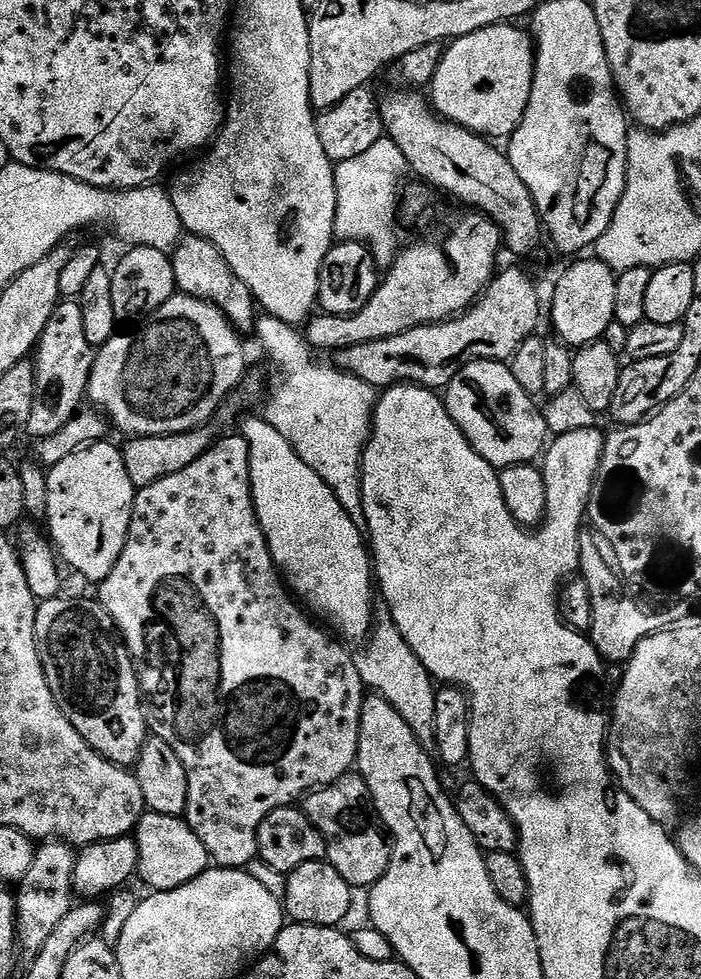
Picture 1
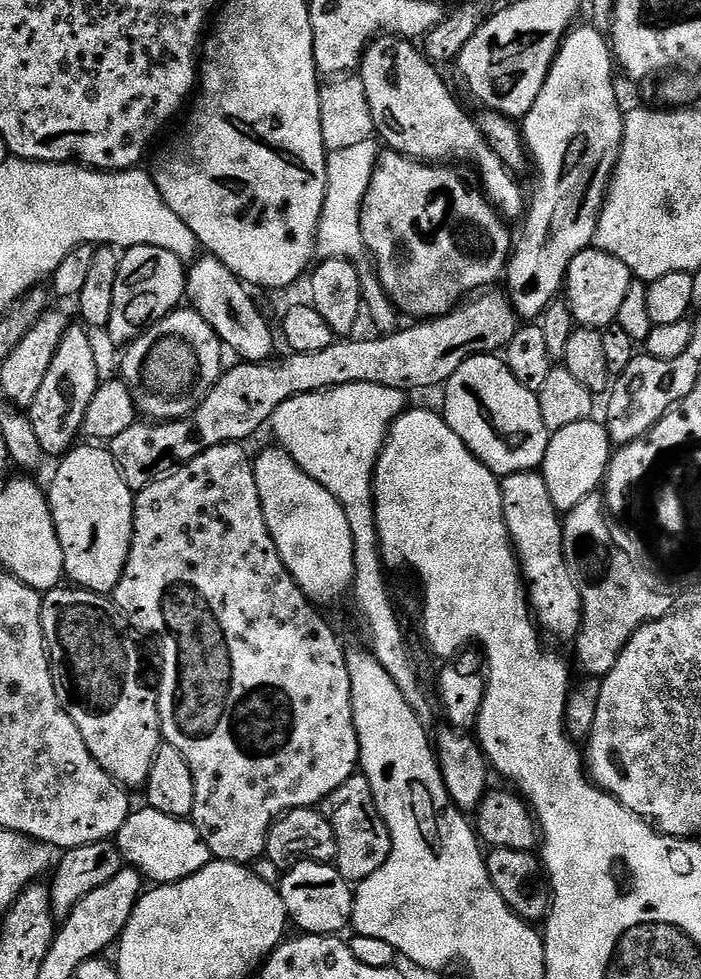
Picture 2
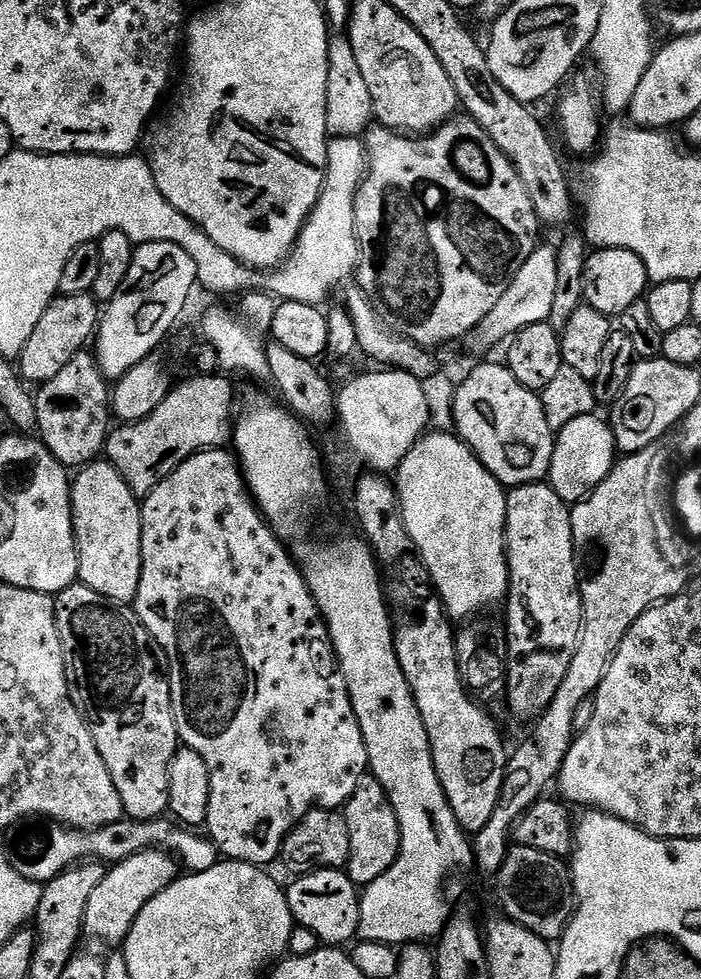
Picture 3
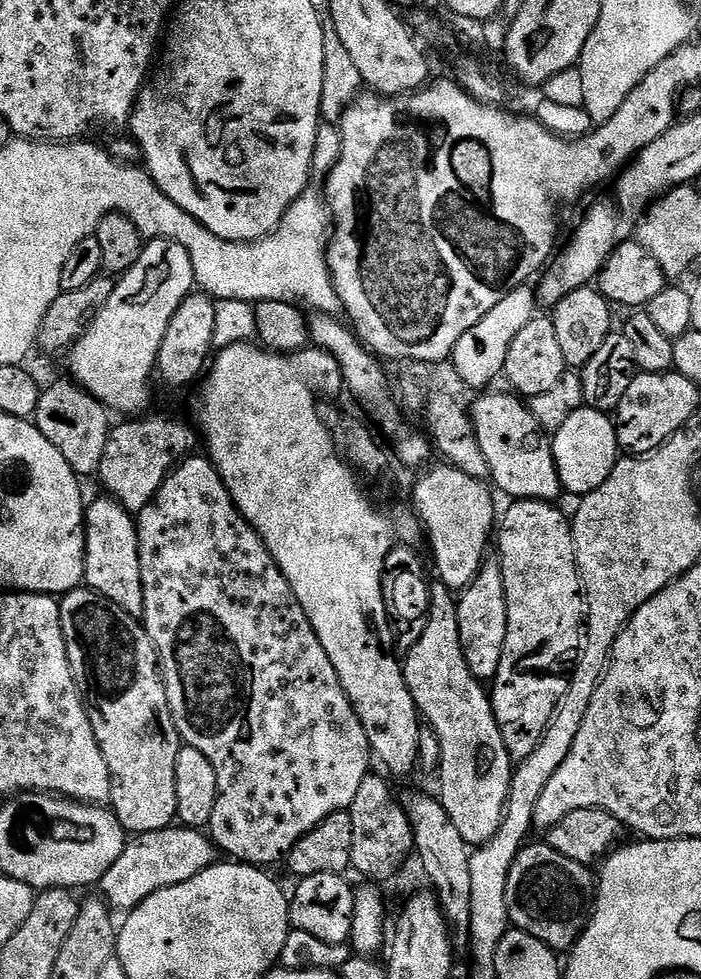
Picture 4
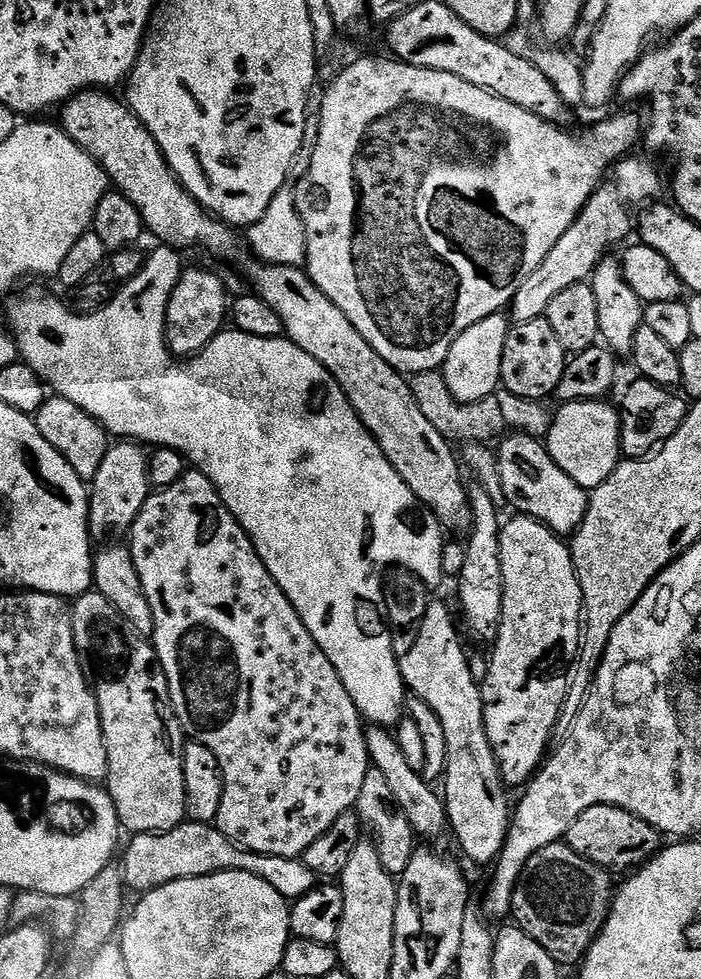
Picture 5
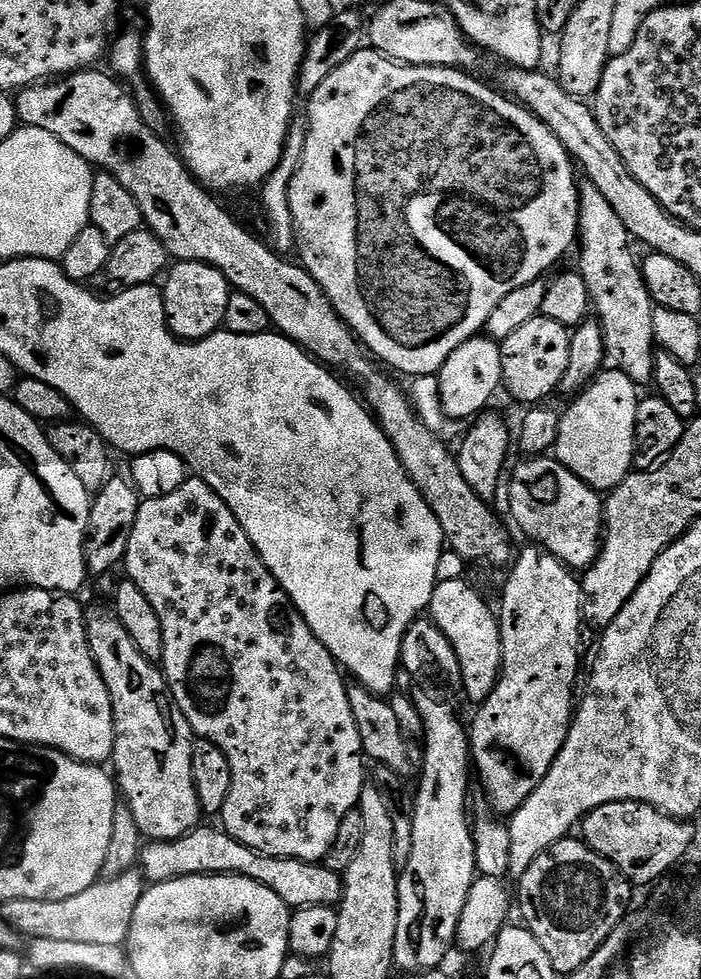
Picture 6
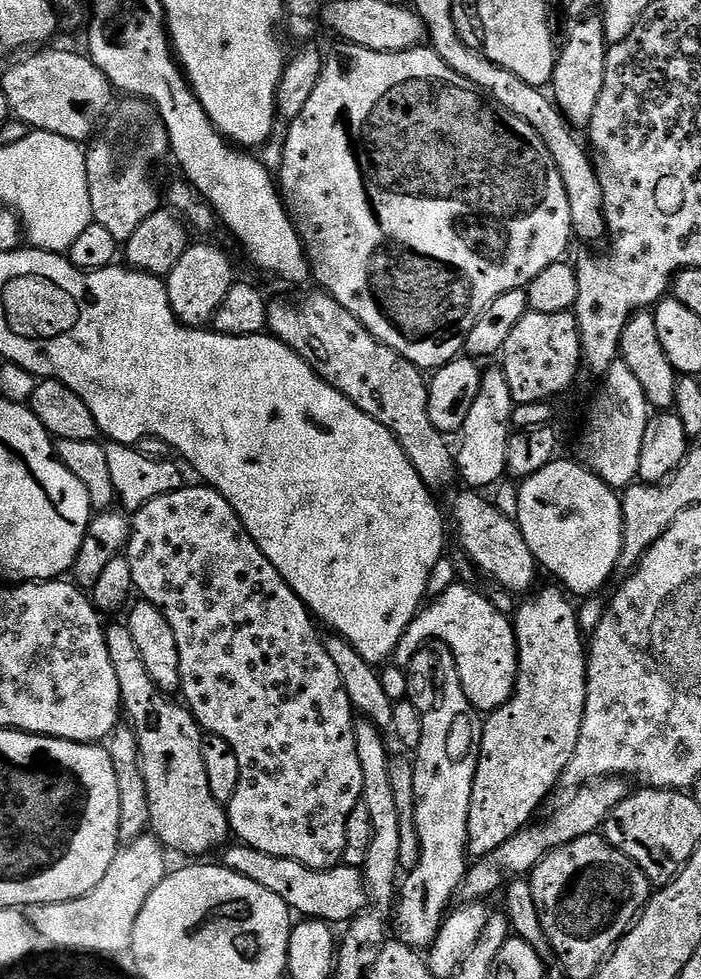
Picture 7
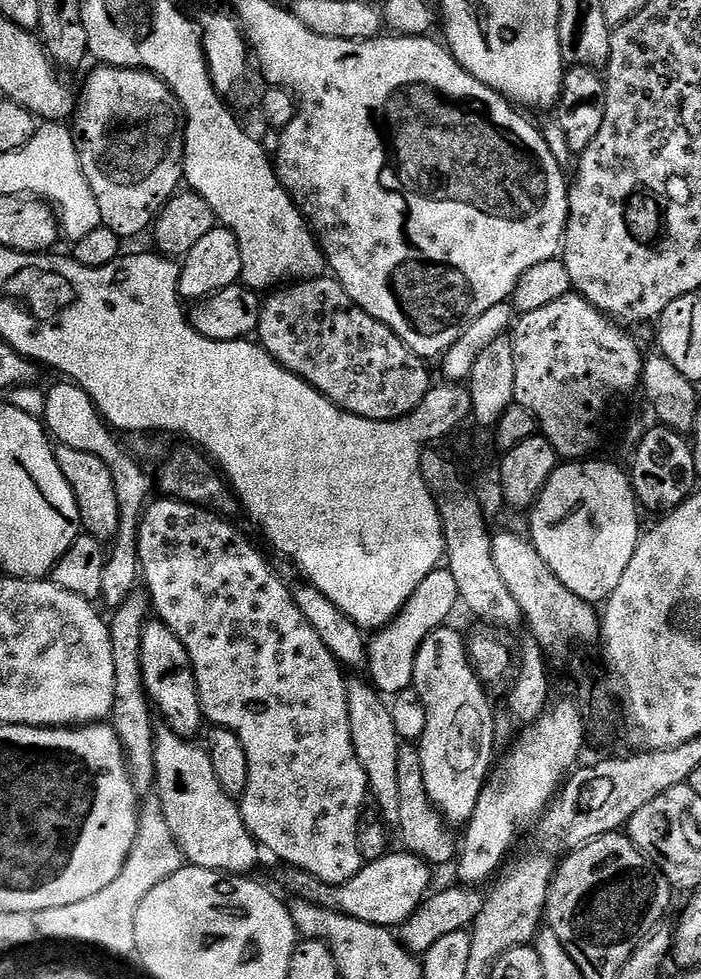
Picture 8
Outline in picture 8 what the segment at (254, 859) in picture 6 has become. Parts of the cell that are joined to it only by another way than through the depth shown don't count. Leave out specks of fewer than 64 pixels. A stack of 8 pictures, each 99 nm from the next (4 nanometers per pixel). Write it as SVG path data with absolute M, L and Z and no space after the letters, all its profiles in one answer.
M407 850L389 851L382 858L369 860L352 880L339 886L326 886L321 880L314 879L309 872L289 871L288 884L302 900L312 900L323 904L325 908L334 908L353 916L355 920L370 922L389 930L399 929L421 906L429 895L432 884L432 872L427 860Z

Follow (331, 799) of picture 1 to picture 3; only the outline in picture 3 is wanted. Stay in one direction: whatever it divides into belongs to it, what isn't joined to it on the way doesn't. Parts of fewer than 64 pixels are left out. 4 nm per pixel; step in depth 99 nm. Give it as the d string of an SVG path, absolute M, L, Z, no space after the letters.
M366 774L358 782L354 794L342 809L342 815L349 831L349 858L346 865L348 876L357 886L367 886L374 882L398 858L400 853L400 827L390 806L388 796L382 790L375 776Z

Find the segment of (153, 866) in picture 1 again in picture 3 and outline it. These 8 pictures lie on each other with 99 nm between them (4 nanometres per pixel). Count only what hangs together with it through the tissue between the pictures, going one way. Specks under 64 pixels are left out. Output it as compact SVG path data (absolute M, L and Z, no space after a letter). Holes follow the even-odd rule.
M120 820L117 824L81 830L66 828L55 822L21 822L7 829L8 857L14 870L24 876L25 880L47 882L53 880L59 872L64 872L74 864L84 861L115 862L125 860L134 854L144 852L147 848L160 848L179 858L189 873L205 872L218 862L218 853L212 841L195 831L189 830L175 822L158 820ZM36 824L36 825L32 825ZM200 835L200 836L196 836ZM164 840L164 844L162 843ZM181 856L181 857L180 857Z

